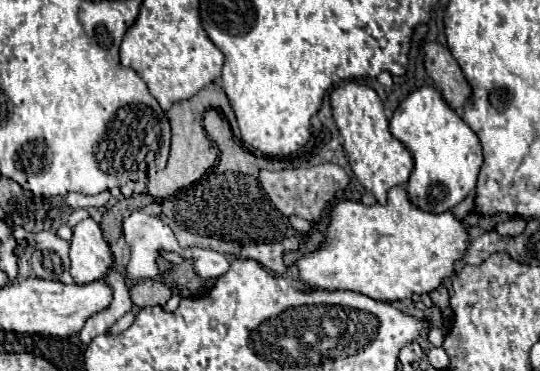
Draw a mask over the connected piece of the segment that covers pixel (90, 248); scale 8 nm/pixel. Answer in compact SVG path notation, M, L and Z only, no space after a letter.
M85 219L73 229L71 239L71 277L77 285L105 279L115 263L109 243L103 239L99 225Z

